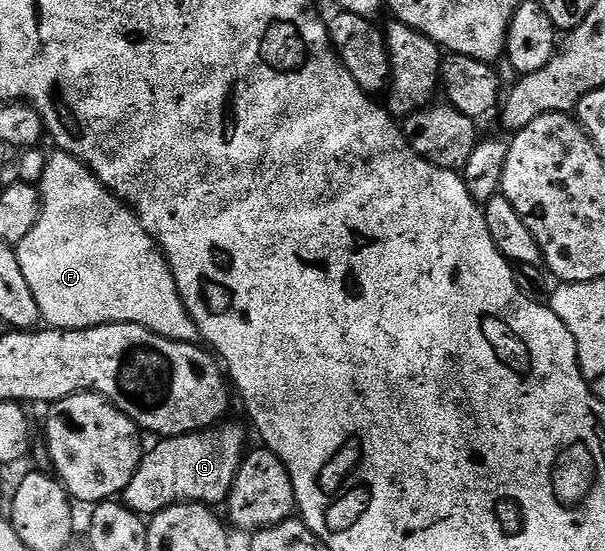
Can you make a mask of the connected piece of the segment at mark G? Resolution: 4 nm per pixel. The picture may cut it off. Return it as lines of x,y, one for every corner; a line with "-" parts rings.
222,422
208,431
171,435
154,442
157,444
142,454
123,492
123,502
142,517
158,515
174,503
224,504
241,468
241,461
247,454
244,429
229,422

